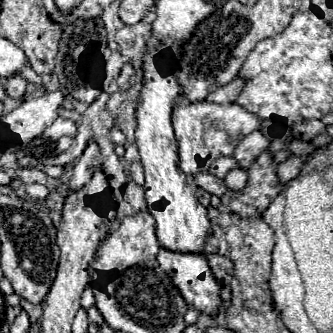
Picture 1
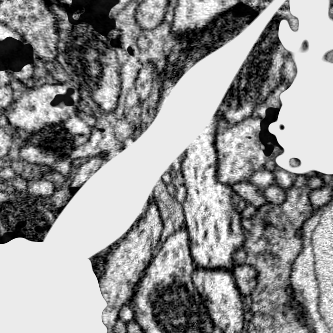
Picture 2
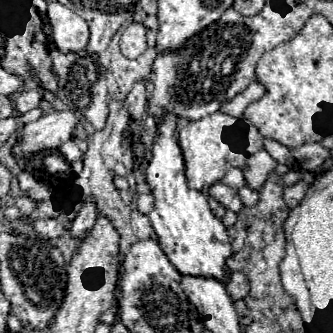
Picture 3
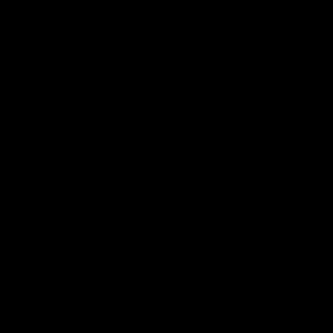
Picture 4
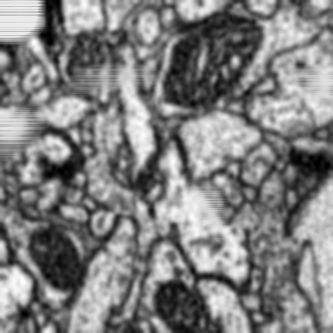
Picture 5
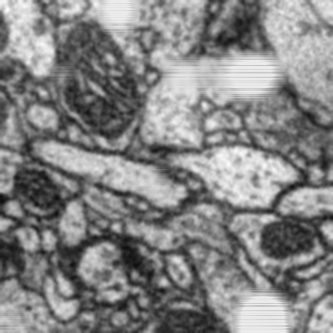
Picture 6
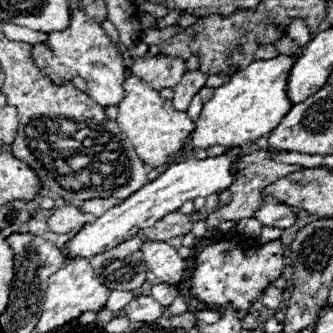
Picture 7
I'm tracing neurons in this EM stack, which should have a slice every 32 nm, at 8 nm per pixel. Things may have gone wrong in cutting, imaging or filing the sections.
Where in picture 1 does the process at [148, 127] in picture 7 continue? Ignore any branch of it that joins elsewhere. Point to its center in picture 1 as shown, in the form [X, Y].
[201, 133]

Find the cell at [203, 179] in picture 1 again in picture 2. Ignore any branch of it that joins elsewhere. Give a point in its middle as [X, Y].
[245, 190]

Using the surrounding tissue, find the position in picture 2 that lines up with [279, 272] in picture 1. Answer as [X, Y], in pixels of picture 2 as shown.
[298, 277]

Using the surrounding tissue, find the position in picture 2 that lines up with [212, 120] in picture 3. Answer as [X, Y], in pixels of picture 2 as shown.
[246, 126]

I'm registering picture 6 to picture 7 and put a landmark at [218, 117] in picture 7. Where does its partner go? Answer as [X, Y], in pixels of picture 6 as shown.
[223, 162]

